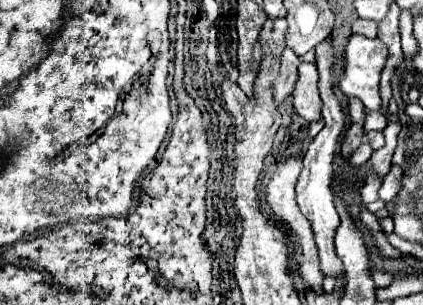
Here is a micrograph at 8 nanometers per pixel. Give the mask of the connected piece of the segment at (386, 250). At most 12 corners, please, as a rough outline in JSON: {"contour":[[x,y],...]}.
{"contour":[[377,232],[375,242],[381,256],[401,258],[401,252],[385,240],[385,234]]}

